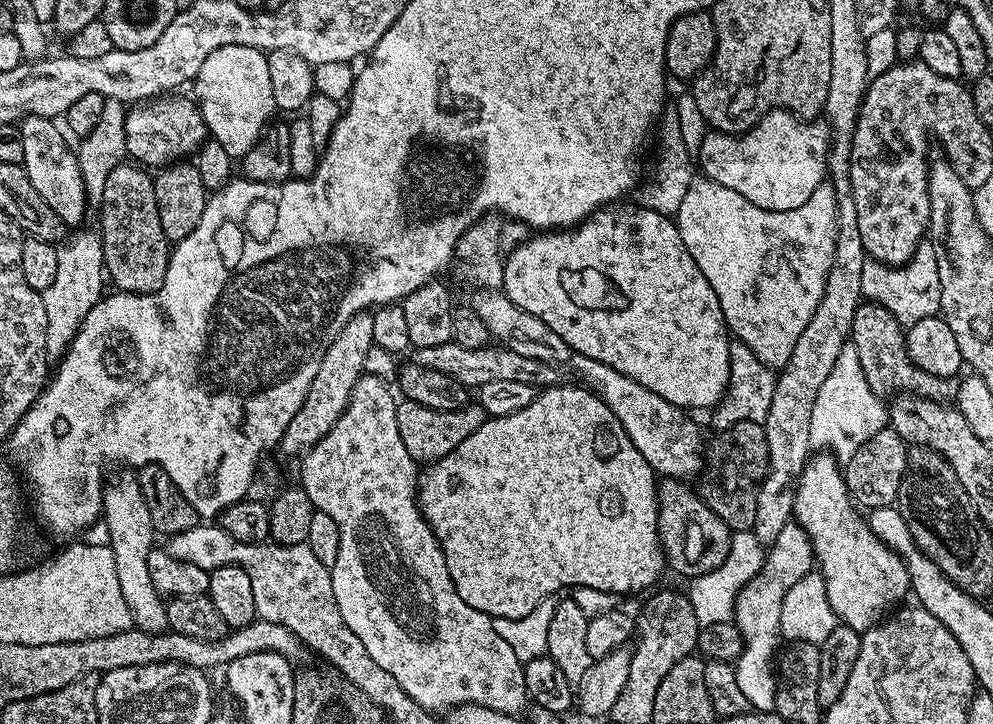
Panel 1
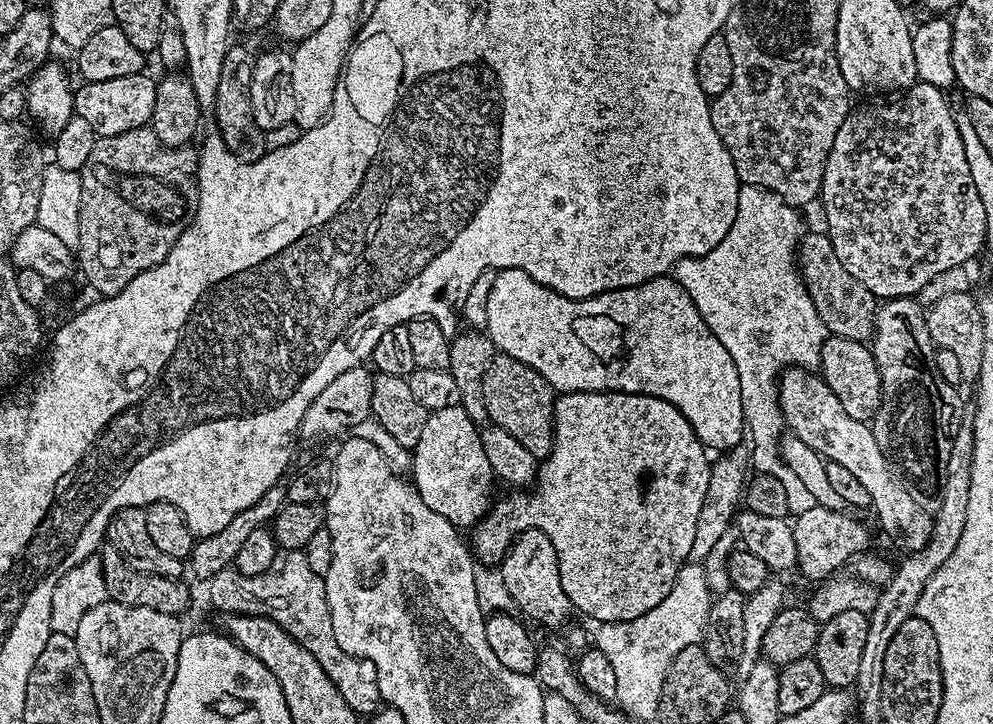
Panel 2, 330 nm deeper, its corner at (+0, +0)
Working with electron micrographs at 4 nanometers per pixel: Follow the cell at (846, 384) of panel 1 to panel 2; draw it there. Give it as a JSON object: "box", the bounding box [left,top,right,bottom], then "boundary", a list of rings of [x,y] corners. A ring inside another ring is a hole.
{"box":[674,184,830,448],"boundary":[[[753,184],[743,185],[739,189],[741,192],[736,196],[736,217],[732,220],[732,225],[727,225],[726,231],[721,235],[718,246],[714,246],[714,250],[710,250],[704,256],[688,256],[685,260],[679,260],[674,269],[675,279],[678,285],[692,301],[697,314],[704,320],[704,325],[714,334],[714,338],[718,338],[718,342],[722,342],[722,346],[726,346],[727,353],[730,358],[734,358],[734,366],[738,370],[738,382],[742,390],[742,410],[744,411],[744,423],[746,425],[747,435],[750,437],[751,447],[754,448],[758,444],[776,444],[776,432],[783,432],[780,429],[780,423],[784,421],[780,412],[772,412],[772,401],[778,398],[778,369],[783,366],[816,366],[820,363],[820,350],[828,339],[830,333],[826,325],[822,322],[822,318],[818,318],[818,310],[814,310],[814,302],[810,298],[810,294],[804,289],[804,281],[798,275],[797,269],[794,267],[794,240],[792,244],[792,231],[796,228],[797,209],[791,204],[785,204],[779,196],[775,196],[762,188],[756,188]]]}

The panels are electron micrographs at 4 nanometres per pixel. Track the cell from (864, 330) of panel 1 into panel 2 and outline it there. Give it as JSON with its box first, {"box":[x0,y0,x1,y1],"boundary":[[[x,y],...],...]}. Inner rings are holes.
{"box":[798,231,874,341],"boundary":[[[809,231],[807,235],[808,237],[798,244],[798,272],[804,281],[804,289],[814,302],[814,310],[818,310],[818,318],[822,318],[822,322],[833,336],[867,341],[874,327],[872,293],[839,262],[829,235],[814,231]]]}

